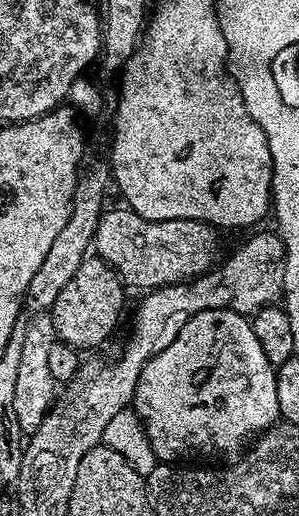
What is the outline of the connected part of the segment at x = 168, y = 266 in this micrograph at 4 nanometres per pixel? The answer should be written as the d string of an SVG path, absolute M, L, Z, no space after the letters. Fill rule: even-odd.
M108 207L100 214L94 253L116 272L125 286L132 288L133 285L134 288L140 289L139 291L151 291L160 289L164 285L177 285L179 281L190 281L193 277L200 277L217 264L216 252L220 249L221 234L213 226L198 219L151 221L142 219L142 215L138 215L133 209L119 208Z

